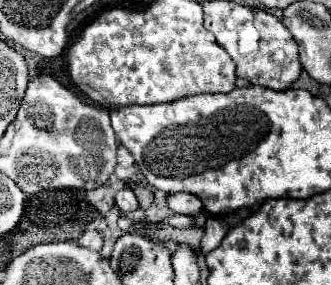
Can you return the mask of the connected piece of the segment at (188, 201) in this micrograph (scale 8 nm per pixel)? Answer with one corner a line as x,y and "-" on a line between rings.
175,193
175,195
169,195
169,207
173,213
193,215
203,211
203,201
191,193

